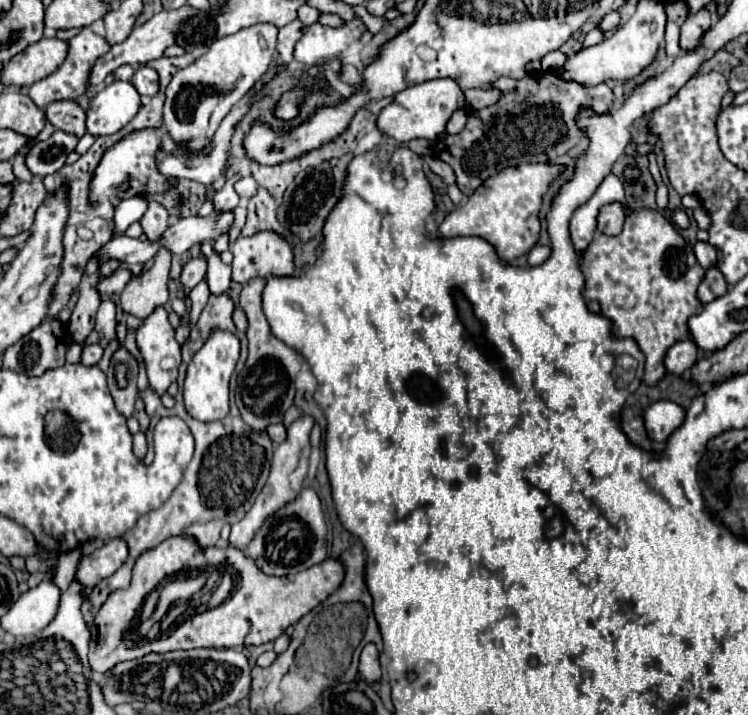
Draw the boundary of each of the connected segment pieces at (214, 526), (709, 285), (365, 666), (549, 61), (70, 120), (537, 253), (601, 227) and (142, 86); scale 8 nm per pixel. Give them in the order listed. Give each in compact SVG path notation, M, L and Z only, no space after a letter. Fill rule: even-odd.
M150 388L146 392L140 392L140 396L142 396L142 400L146 404L146 412L148 412L148 416L152 420L150 430L146 434L146 438L148 438L148 454L146 454L144 462L152 462L152 456L154 456L152 432L154 432L154 426L162 418L166 418L166 416L180 416L188 424L188 428L192 430L194 440L196 440L196 452L194 452L194 458L192 458L192 462L188 464L188 468L184 472L184 478L182 478L180 486L174 488L172 496L160 508L156 508L156 510L140 516L140 520L128 532L124 532L122 538L124 538L124 542L128 544L128 550L130 550L128 560L124 562L124 566L118 572L114 572L110 578L106 578L102 584L96 586L94 592L96 592L96 598L98 600L106 598L106 594L110 594L110 592L114 592L118 588L128 588L132 564L136 562L136 558L144 550L150 550L156 544L160 544L162 540L166 540L168 536L188 534L188 536L194 536L202 548L214 546L218 542L218 538L220 538L220 530L222 530L224 522L228 522L228 524L238 522L252 508L252 504L254 504L260 488L266 482L268 470L270 470L272 440L268 438L266 432L252 430L242 420L236 404L232 404L232 412L224 420L218 420L216 424L204 424L204 422L192 420L184 412L180 400L176 402L176 406L172 410L168 410L168 408L162 406L160 398ZM234 432L238 436L242 436L242 444L244 444L242 450L240 450L240 438L236 438L236 436L234 436L234 440L228 438L228 434L234 434Z
M718 268L706 270L706 276L698 288L698 298L702 304L708 304L728 292L728 282L724 280L722 272Z
M366 644L362 654L360 654L360 678L366 682L376 682L380 680L382 672L380 672L380 662L378 662L378 650L374 644Z
M554 50L554 52L548 52L544 58L542 58L542 70L560 70L566 62L566 54L560 52L560 50Z
M52 102L46 108L46 116L48 120L64 130L64 132L72 132L76 136L84 136L86 134L86 126L84 126L84 110L76 108L76 102Z
M534 246L528 254L528 264L530 266L538 266L542 262L546 262L550 256L550 246Z
M608 204L600 208L600 214L596 218L596 230L614 236L616 232L620 232L624 224L624 216L626 216L626 208L620 208L620 204Z
M140 66L136 74L132 76L132 84L142 96L156 96L158 94L158 72L150 66Z

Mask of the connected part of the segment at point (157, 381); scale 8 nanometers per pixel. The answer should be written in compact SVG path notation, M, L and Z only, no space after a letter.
M156 308L152 316L142 320L136 334L138 348L142 352L150 388L162 396L178 376L180 344L174 340L174 330L168 322L168 312Z

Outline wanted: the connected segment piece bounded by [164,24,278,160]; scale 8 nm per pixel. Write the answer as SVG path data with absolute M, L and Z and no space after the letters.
M255 24L242 28L232 36L216 40L204 56L176 72L166 88L164 128L176 144L186 148L188 160L202 154L212 144L214 132L218 130L222 118L268 72L272 56L276 52L276 36L278 28L272 24Z

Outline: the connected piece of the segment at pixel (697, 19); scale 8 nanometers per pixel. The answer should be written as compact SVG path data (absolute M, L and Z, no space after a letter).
M700 10L696 14L690 14L686 22L680 28L680 48L692 50L700 42L700 36L710 28L710 14L708 10Z

